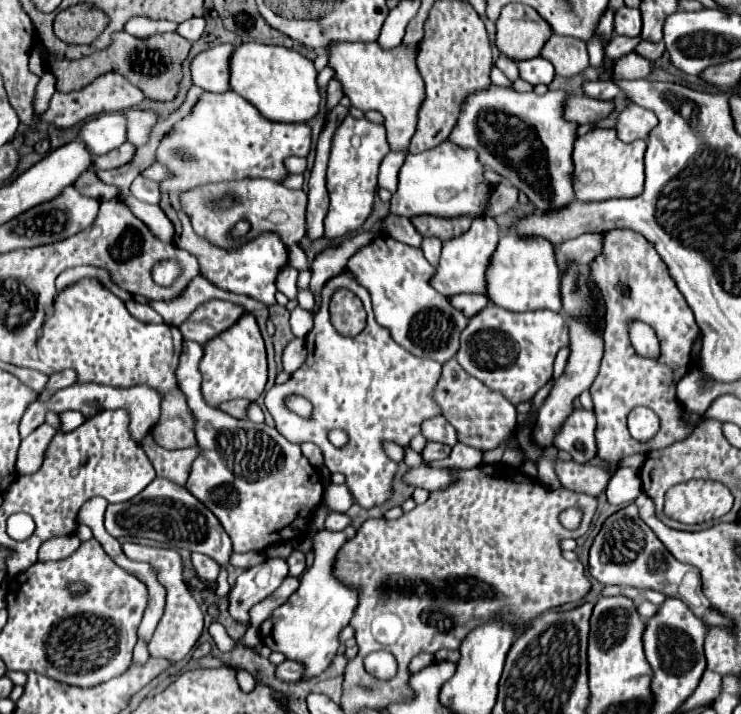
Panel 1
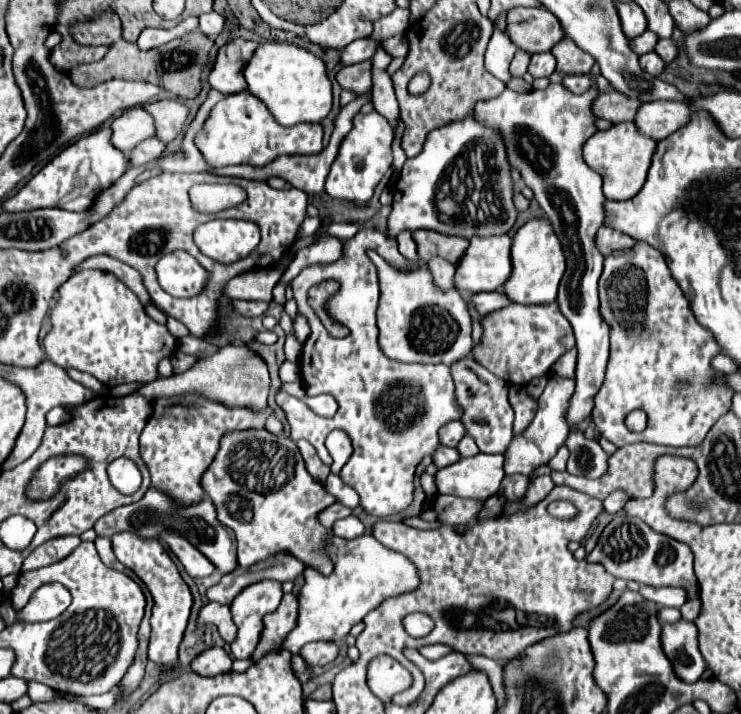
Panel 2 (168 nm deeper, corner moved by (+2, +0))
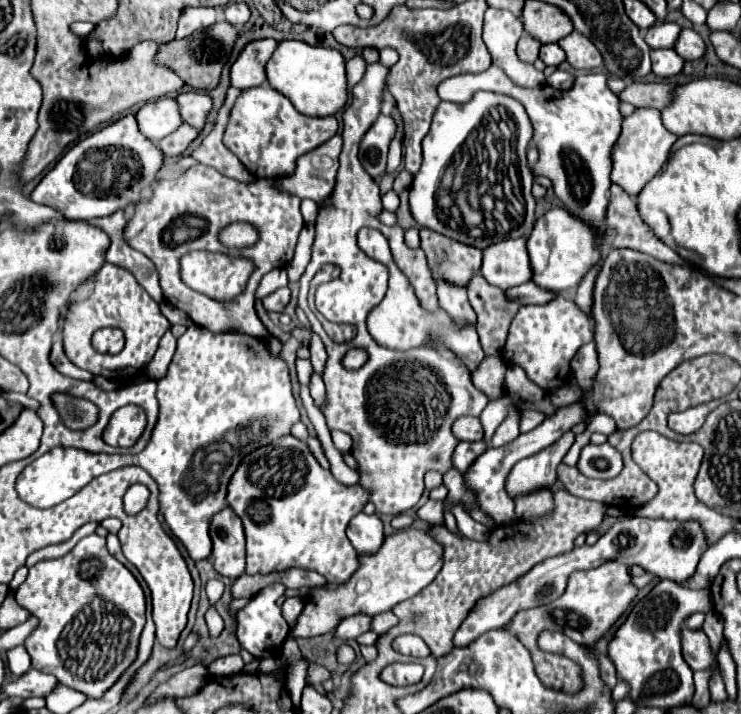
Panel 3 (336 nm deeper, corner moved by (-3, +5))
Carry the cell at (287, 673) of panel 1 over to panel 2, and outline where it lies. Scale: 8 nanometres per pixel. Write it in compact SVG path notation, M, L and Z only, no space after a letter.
M309 643L301 649L301 657L307 663L307 667L323 667L331 663L339 653L339 645L329 645L329 643Z

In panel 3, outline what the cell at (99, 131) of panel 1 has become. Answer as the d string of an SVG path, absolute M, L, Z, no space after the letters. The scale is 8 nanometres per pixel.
M174 96L158 98L144 104L136 112L136 116L138 116L138 126L142 128L142 132L150 136L150 140L156 140L156 142L172 134L174 130L178 130L184 122Z

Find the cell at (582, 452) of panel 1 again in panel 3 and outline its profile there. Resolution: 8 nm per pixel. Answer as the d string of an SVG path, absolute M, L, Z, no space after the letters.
M608 442L602 446L588 444L580 454L578 470L586 478L614 478L622 472L622 456Z

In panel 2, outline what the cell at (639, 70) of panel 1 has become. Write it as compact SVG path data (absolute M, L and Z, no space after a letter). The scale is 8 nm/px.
M651 51L651 53L645 53L645 55L639 57L639 65L641 65L643 71L647 71L651 75L659 75L663 71L663 67L665 67L665 61L657 53Z

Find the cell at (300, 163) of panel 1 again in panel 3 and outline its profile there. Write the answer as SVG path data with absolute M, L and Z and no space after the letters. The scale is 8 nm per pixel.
M336 134L326 144L318 146L314 152L300 156L294 176L280 178L274 182L274 186L292 196L310 198L320 204L334 190L340 150L342 150L342 136Z

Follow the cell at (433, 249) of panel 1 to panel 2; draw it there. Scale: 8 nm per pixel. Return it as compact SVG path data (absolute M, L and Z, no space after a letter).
M431 257L429 259L429 269L433 273L433 279L439 289L451 289L453 287L453 265L445 261L443 257Z

